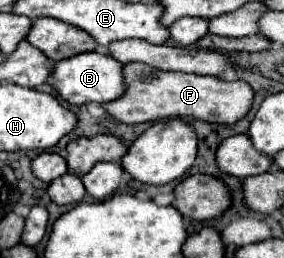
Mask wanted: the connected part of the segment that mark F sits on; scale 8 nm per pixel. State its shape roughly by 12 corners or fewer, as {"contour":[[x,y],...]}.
{"contour":[[146,63],[122,69],[106,113],[126,125],[236,123],[252,87]]}

